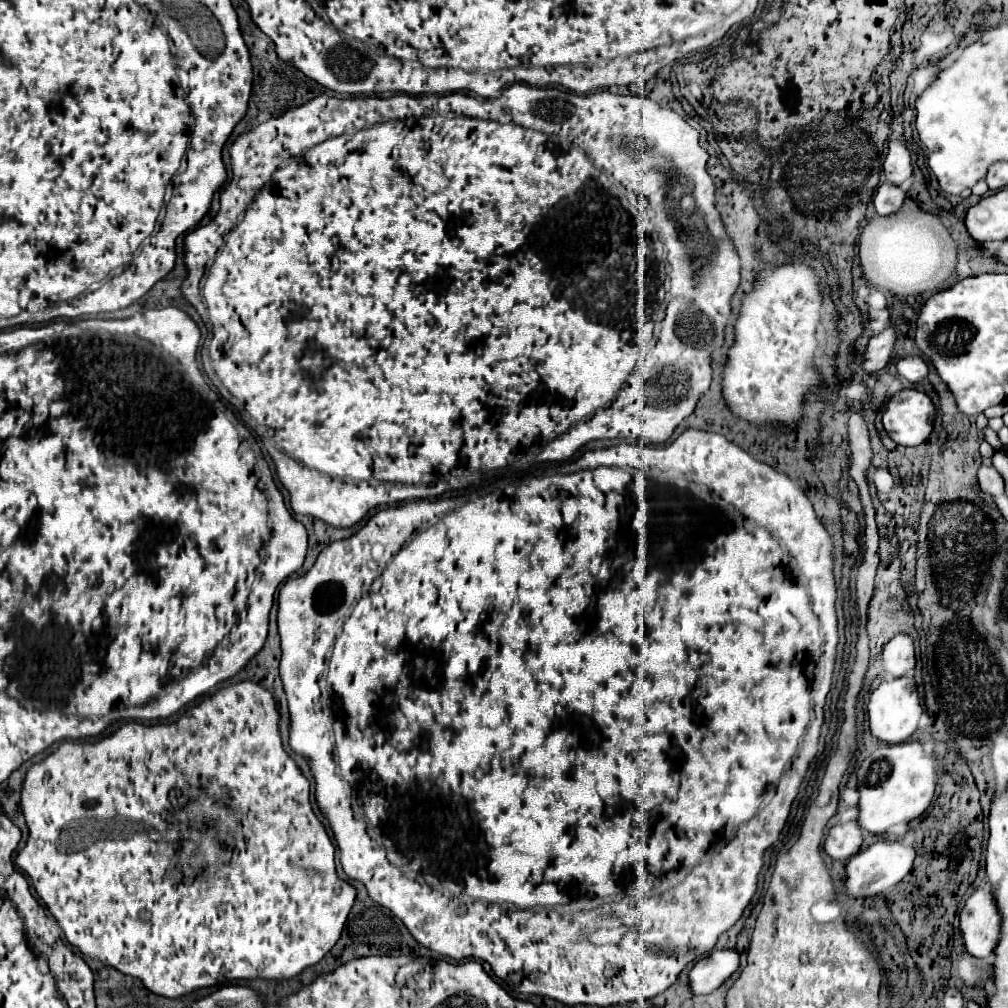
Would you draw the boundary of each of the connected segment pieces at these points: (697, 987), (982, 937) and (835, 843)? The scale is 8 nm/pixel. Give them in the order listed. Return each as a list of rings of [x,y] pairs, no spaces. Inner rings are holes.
[[[713,950],[701,958],[689,972],[689,988],[693,994],[709,994],[717,990],[739,968],[735,950]]]
[[[981,884],[971,898],[967,900],[965,908],[961,910],[959,930],[965,942],[965,950],[975,958],[994,958],[994,948],[997,944],[999,932],[993,930],[999,926],[999,912],[995,908],[995,900],[987,884]]]
[[[847,822],[843,826],[833,826],[825,838],[823,850],[833,860],[849,860],[859,852],[863,842],[863,832],[857,822]]]

